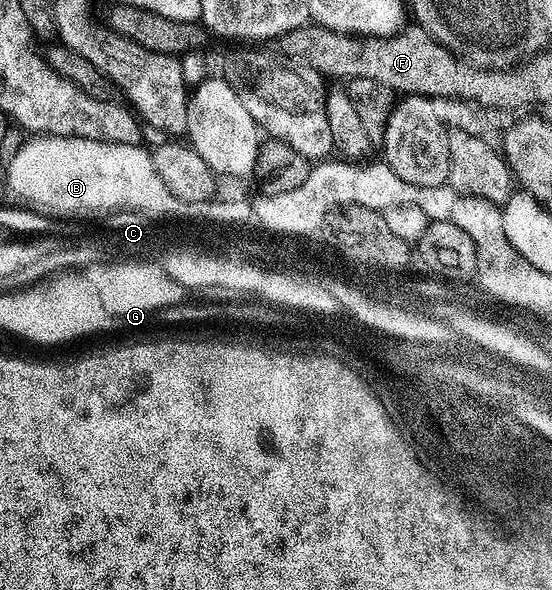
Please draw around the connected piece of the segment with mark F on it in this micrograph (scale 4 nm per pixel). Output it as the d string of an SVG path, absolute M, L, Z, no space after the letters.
M316 23L300 25L295 31L287 31L282 37L276 38L275 45L281 48L280 56L292 59L308 68L320 73L326 79L332 77L358 77L359 79L375 79L375 83L384 85L390 91L398 91L403 95L416 95L430 99L444 99L450 101L466 101L483 108L501 108L509 111L509 101L505 101L505 89L509 89L509 77L493 77L493 74L469 73L469 70L453 64L436 45L432 45L431 37L425 29L416 23L406 24L394 32L381 37L370 35L354 35L340 33L335 29L328 29Z

